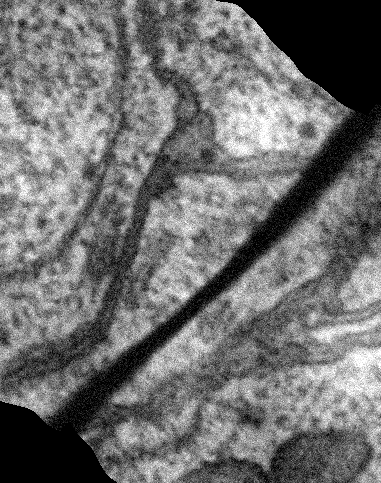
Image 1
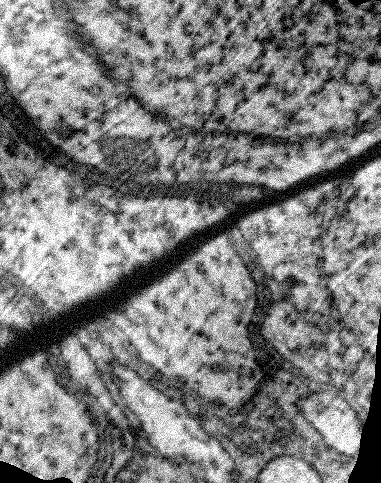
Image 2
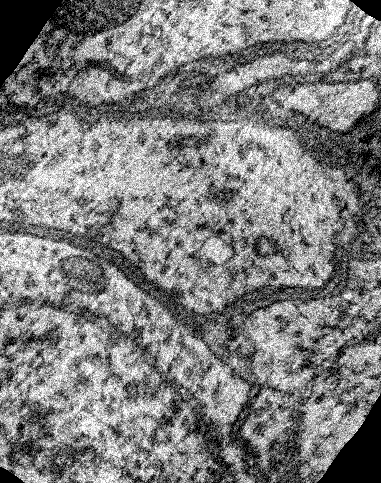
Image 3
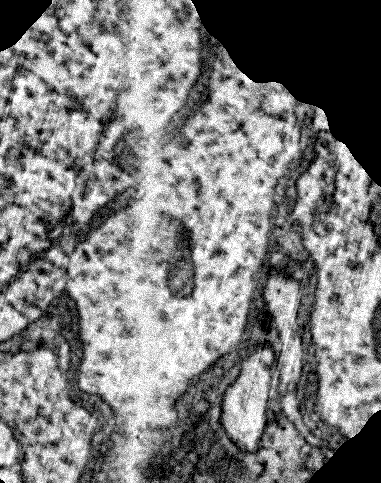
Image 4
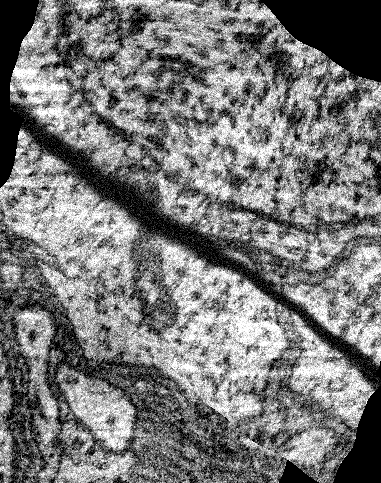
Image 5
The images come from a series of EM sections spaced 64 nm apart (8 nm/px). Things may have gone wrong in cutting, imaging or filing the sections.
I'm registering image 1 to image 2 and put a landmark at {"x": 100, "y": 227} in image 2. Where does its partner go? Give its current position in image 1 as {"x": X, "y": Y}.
{"x": 158, "y": 307}

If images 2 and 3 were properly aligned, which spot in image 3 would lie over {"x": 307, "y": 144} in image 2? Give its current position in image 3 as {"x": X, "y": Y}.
{"x": 198, "y": 420}

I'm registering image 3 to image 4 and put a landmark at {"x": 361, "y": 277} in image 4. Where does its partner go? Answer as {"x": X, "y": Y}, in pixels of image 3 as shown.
{"x": 165, "y": 19}

